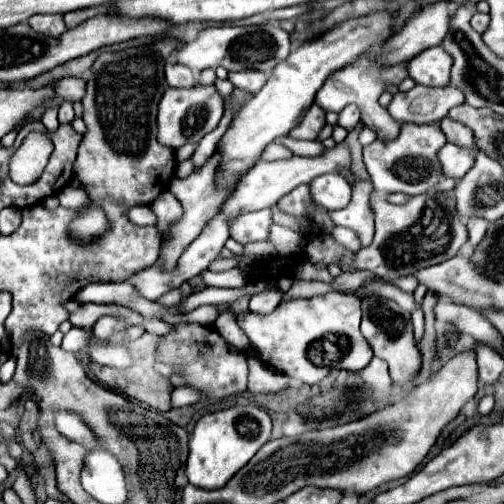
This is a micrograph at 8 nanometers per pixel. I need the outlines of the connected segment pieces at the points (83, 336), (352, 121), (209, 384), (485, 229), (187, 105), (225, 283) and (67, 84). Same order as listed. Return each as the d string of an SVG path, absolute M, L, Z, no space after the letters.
M71 328L65 336L63 336L63 348L69 350L69 352L79 352L79 350L85 350L89 346L89 340L93 338L93 334L81 330L81 328Z
M347 106L345 110L341 110L337 124L343 126L345 130L353 130L359 124L359 110L357 110L357 106Z
M177 324L175 332L161 338L157 360L177 368L185 376L187 386L203 390L207 396L229 396L247 388L247 356L245 352L229 346L211 326Z
M471 216L467 220L467 232L469 232L471 246L477 246L483 240L483 236L489 233L489 230L491 230L489 222L483 220L483 218L479 218L479 216Z
M195 84L191 88L167 88L161 102L159 102L159 116L157 126L159 134L157 140L165 146L173 146L177 150L179 146L193 142L197 144L205 134L209 134L223 116L223 96L217 92L215 86L203 86Z
M233 268L233 270L227 270L227 272L205 270L201 274L201 278L207 286L219 286L219 288L243 288L247 284L247 276L239 268Z
M61 78L53 84L53 90L59 98L69 100L69 102L77 102L85 94L85 80L81 80L81 78Z

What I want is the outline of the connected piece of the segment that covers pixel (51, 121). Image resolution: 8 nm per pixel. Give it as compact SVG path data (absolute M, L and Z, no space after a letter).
M49 106L49 108L43 112L43 118L41 118L41 122L45 124L45 128L47 128L49 132L53 132L53 130L59 126L59 122L57 122L57 108Z

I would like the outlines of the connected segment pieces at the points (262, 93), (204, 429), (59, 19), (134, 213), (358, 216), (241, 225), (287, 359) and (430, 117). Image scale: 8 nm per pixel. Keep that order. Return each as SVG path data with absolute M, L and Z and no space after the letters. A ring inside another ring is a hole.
M375 12L365 18L345 20L333 26L329 32L321 34L321 38L301 44L297 50L289 54L287 60L277 64L269 80L265 82L265 86L257 94L253 94L247 100L247 104L239 108L239 112L231 120L231 126L219 140L217 154L221 160L217 166L215 188L217 190L235 188L235 184L259 162L263 150L279 136L287 136L301 122L303 114L313 104L313 98L317 90L323 86L323 82L327 80L327 76L333 74L337 68L351 64L357 56L361 56L371 46L389 38L391 24L393 18L387 12Z
M231 406L227 410L205 414L195 426L189 438L189 458L185 474L189 482L197 488L215 490L223 488L229 478L239 472L255 454L257 450L269 442L271 438L271 418L269 414L255 406Z
M37 14L37 16L31 16L29 18L29 26L39 32L39 34L45 34L45 36L61 36L67 28L63 24L63 16L61 14Z
M148 205L130 208L127 216L131 222L140 226L154 225L157 220Z
M357 180L357 186L353 188L353 198L347 208L331 212L331 220L339 226L347 226L357 230L361 238L361 247L371 244L373 238L373 212L369 208L369 194L373 192L371 182Z
M267 208L241 214L231 224L231 238L237 240L239 244L267 240L271 224L273 224L273 218L271 218L271 210Z
M331 292L315 298L283 300L269 314L257 314L251 310L233 314L239 328L257 348L259 360L263 360L263 364L281 370L305 384L315 384L323 380L329 370L339 368L341 362L347 370L363 370L373 358L373 350L359 330L361 302L355 294ZM285 348L295 356L285 356Z
M447 84L443 88L415 86L409 92L397 92L389 104L389 114L397 122L415 122L415 124L437 124L453 106L465 102L465 94Z

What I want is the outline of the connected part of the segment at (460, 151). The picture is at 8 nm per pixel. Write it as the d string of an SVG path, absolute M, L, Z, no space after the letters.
M447 142L441 152L439 152L439 160L441 160L441 168L445 172L445 176L453 176L453 178L461 178L465 176L465 172L471 170L471 166L475 164L475 156L477 156L477 146L473 148L461 148L457 144Z

